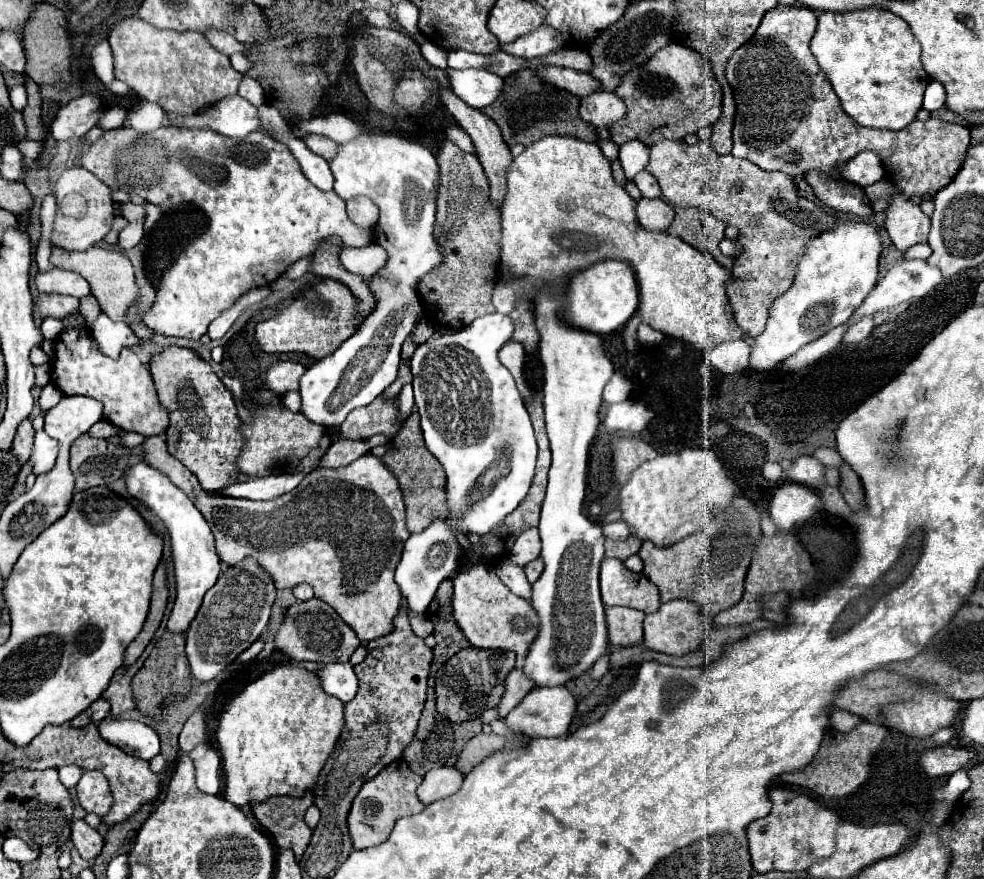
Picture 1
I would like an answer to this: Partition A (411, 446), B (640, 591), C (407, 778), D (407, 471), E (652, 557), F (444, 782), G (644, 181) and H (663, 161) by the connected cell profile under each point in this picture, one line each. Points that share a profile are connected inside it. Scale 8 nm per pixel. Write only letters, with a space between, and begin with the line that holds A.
A D
B
C
E
F
G
H

